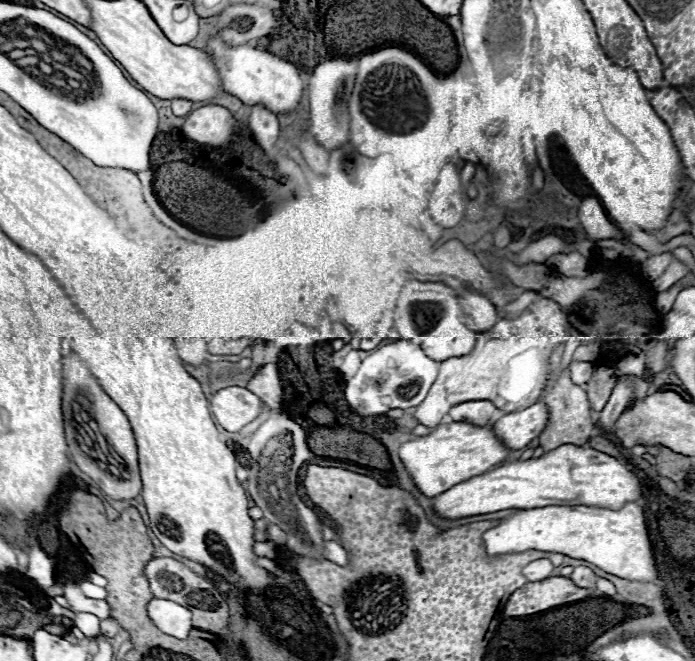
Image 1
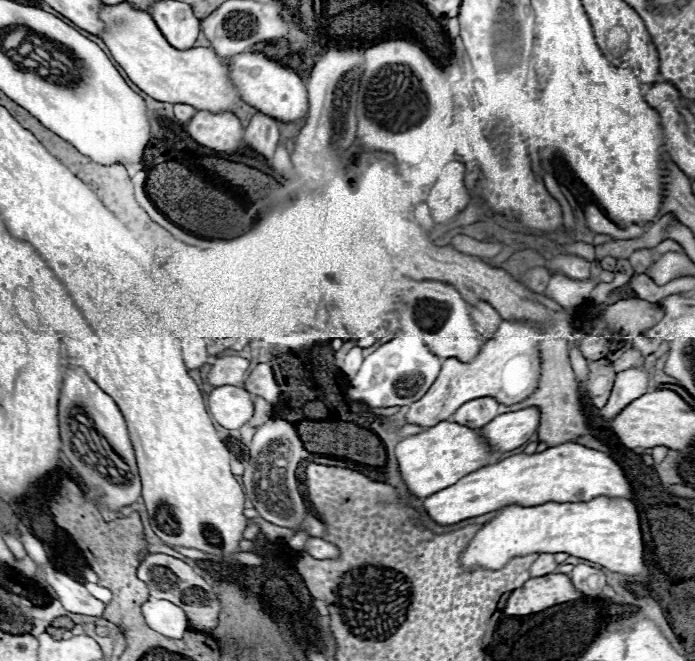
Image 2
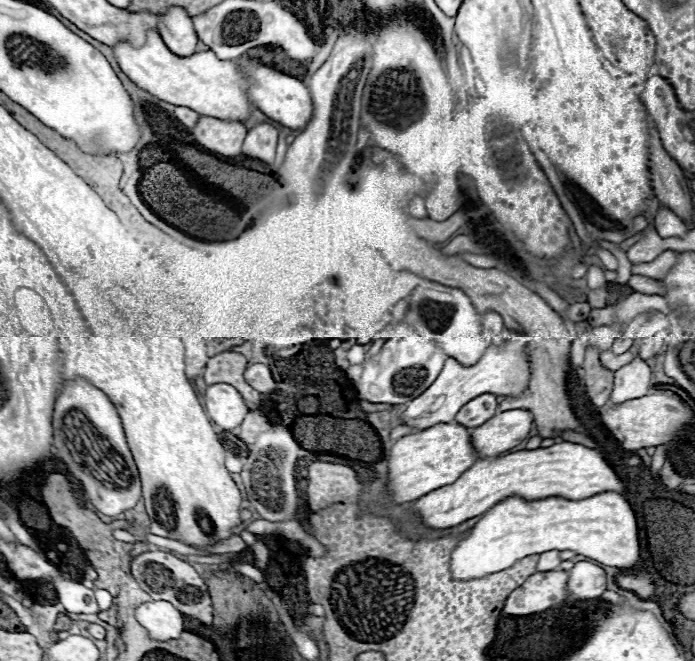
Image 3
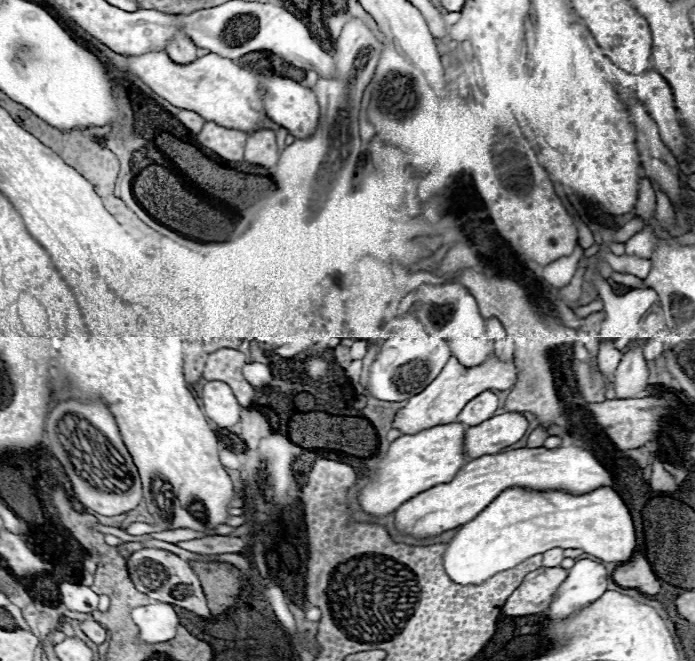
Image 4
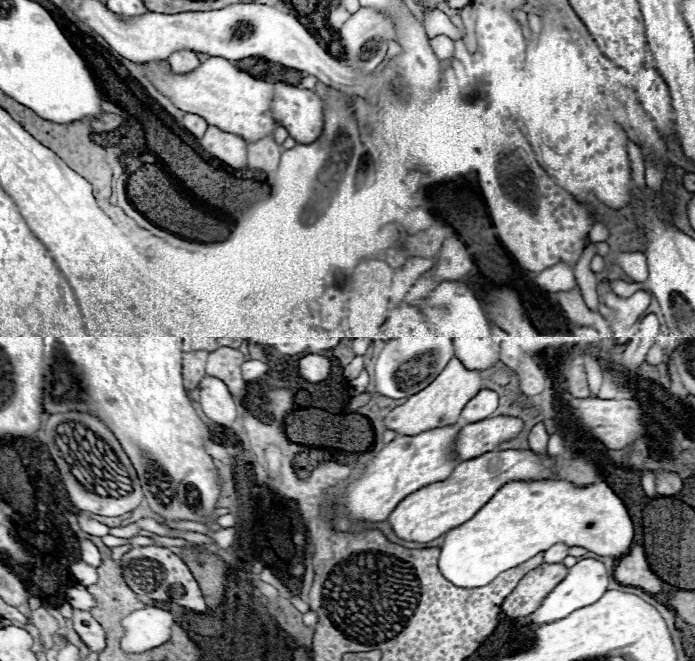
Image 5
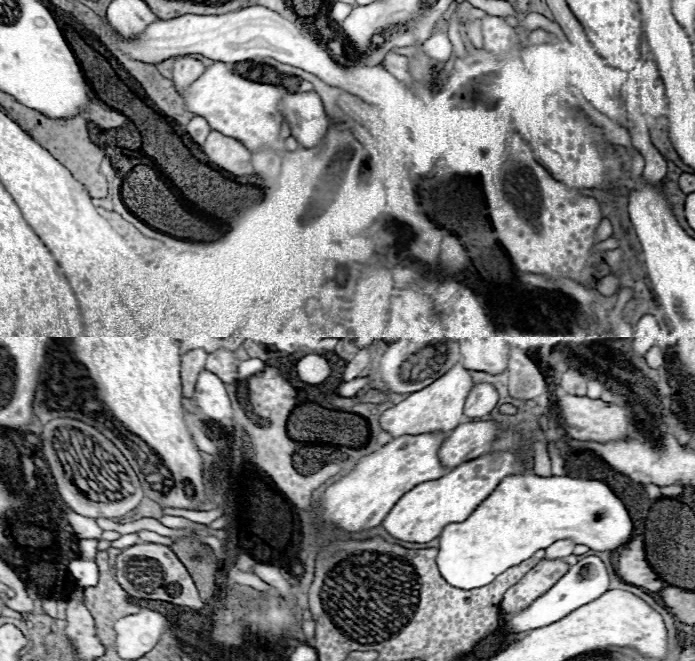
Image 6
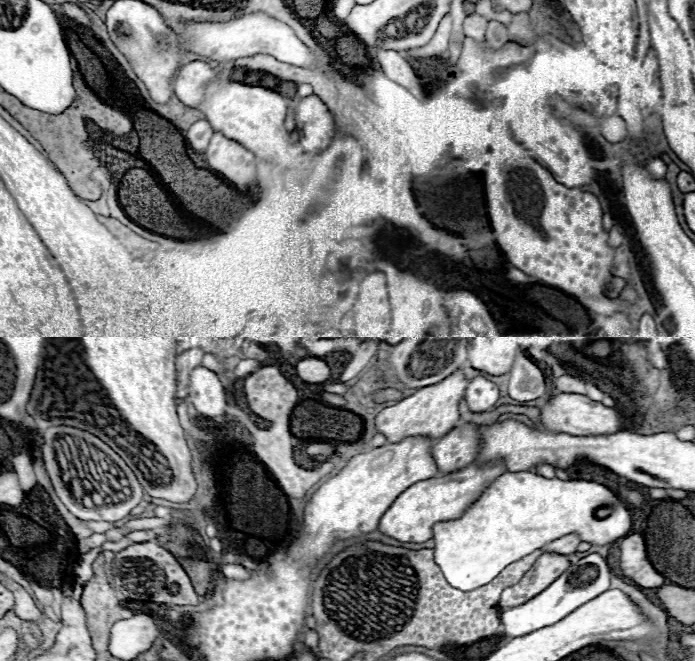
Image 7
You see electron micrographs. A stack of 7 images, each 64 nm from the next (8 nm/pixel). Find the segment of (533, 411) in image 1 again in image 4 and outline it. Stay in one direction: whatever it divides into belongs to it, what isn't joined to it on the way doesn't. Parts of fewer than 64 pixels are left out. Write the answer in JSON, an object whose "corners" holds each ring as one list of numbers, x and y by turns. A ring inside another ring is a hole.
{"corners":[[504,412,488,418,478,426,466,428,464,450,470,458,498,454,506,446,516,444,528,430,528,420,520,412]]}

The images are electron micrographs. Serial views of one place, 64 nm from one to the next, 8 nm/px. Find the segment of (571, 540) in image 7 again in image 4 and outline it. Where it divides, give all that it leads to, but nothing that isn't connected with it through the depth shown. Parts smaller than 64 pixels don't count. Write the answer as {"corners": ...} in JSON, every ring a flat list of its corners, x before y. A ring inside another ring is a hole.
{"corners":[[552,548,552,550,544,552,542,556,544,556,542,568,554,568,554,566,560,566,560,562,564,560,564,550,562,548]]}

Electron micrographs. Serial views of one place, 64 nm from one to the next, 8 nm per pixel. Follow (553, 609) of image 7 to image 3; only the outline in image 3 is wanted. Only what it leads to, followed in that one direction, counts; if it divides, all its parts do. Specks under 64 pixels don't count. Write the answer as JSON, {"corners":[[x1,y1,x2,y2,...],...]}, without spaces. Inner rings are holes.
{"corners":[[578,562,570,570,568,592,574,600,600,598,606,590,606,572,592,562]]}

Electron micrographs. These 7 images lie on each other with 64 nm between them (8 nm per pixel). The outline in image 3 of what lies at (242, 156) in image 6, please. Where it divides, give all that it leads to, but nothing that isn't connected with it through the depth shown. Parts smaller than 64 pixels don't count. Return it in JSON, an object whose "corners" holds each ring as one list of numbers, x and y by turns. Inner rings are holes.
{"corners":[[200,116,192,128,192,136,200,146,222,156,240,156,246,132,248,128,242,122,228,122,210,116]]}

